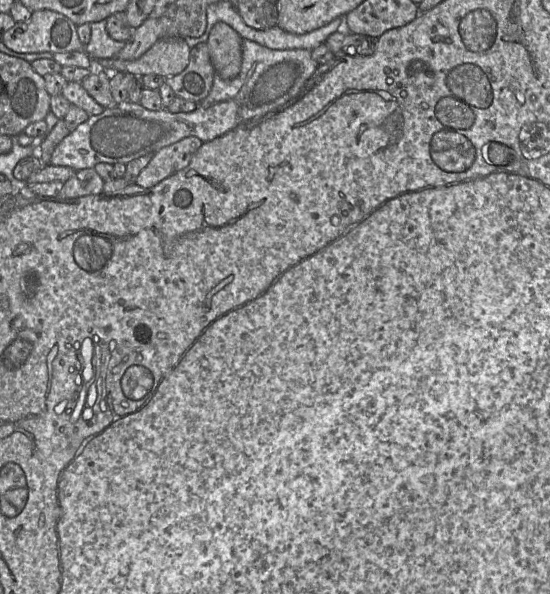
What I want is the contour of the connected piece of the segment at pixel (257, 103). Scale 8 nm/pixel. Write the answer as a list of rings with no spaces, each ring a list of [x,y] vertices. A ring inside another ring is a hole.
[[[243,39],[242,65],[237,77],[225,80],[215,71],[214,81],[208,96],[200,101],[197,109],[191,112],[171,113],[166,108],[154,111],[140,103],[121,102],[104,108],[99,115],[89,118],[72,130],[54,149],[50,163],[55,166],[67,166],[75,171],[94,168],[98,163],[123,163],[137,159],[148,153],[156,153],[163,147],[176,143],[188,136],[196,136],[202,142],[223,136],[242,123],[272,112],[303,93],[303,87],[313,75],[318,63],[307,49],[271,49],[257,42]]]

